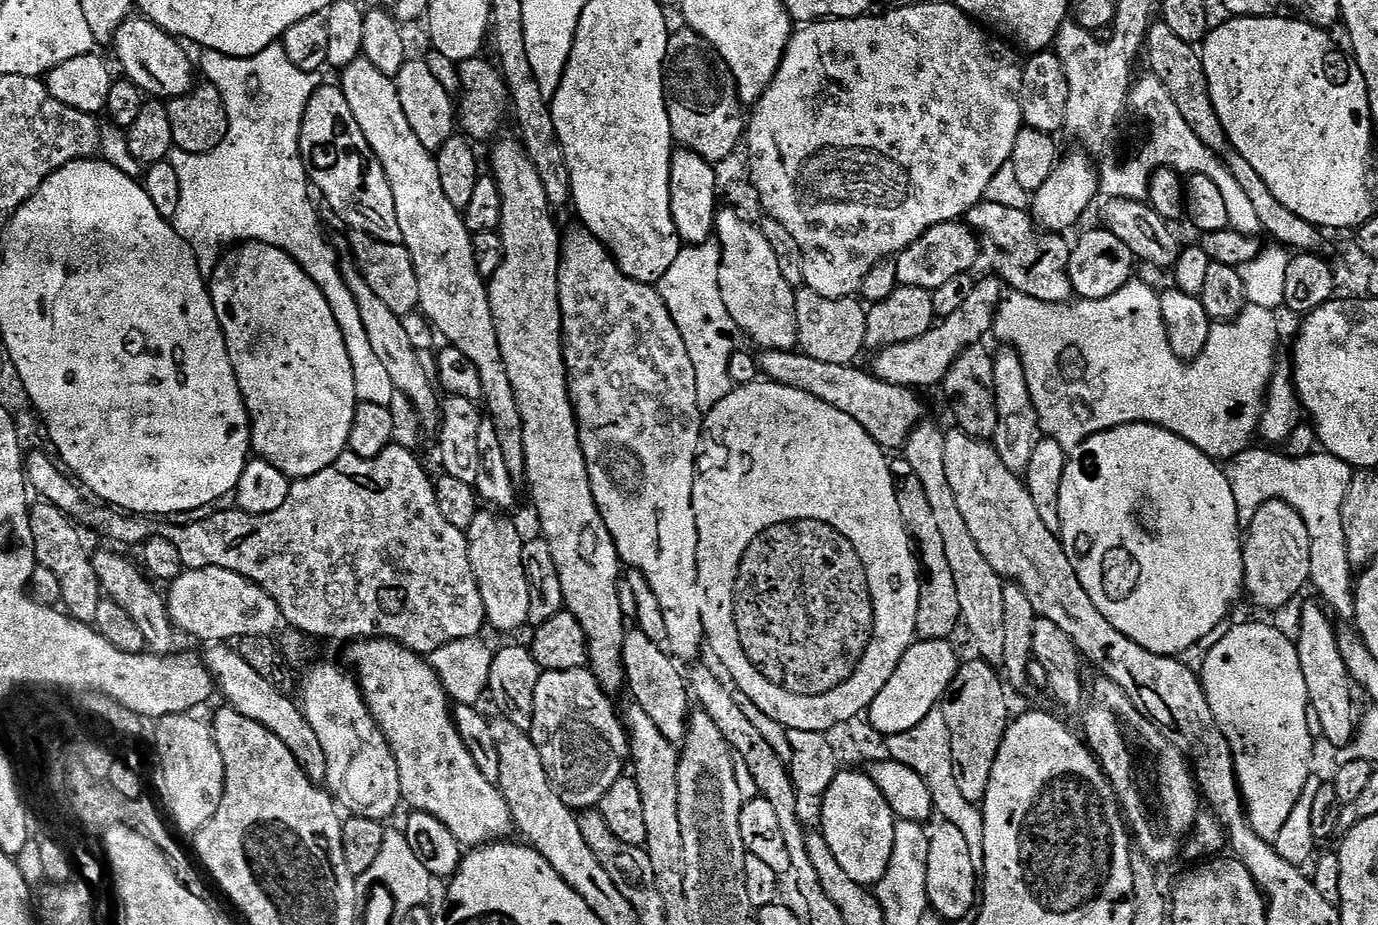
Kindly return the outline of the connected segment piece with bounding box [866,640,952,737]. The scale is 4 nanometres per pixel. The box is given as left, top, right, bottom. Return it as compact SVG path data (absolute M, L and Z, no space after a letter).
M920 640L913 642L904 652L904 657L896 663L896 669L890 674L886 686L872 700L866 713L866 719L874 730L884 736L894 736L910 730L919 723L924 703L928 700L928 668L944 668L952 656L951 643L948 640Z

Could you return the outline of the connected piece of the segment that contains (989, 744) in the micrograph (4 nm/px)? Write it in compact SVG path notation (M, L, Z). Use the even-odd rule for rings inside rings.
M973 658L969 664L960 668L960 673L952 680L948 688L948 701L943 701L949 728L955 740L956 762L964 767L964 792L977 796L984 795L988 778L992 774L992 764L996 761L996 751L1010 723L1010 716L1004 713L1003 679L996 680L993 665L987 660Z

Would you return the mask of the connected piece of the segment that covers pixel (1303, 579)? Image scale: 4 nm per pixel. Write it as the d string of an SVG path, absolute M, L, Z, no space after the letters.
M1272 500L1260 506L1251 521L1246 524L1246 535L1242 540L1244 561L1244 585L1246 596L1260 608L1284 608L1300 591L1309 587L1311 578L1310 562L1311 538L1306 522L1290 505L1281 500Z

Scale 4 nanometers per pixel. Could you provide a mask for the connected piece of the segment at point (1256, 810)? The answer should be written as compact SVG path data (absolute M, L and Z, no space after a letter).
M1236 624L1230 627L1210 648L1204 656L1204 666L1200 669L1201 684L1207 701L1210 702L1210 710L1214 714L1216 721L1220 723L1220 729L1227 739L1232 750L1232 761L1236 767L1236 782L1240 790L1241 797L1246 809L1246 819L1251 824L1262 839L1269 842L1275 841L1282 826L1286 825L1286 820L1290 816L1294 804L1298 802L1299 795L1302 794L1303 787L1309 773L1313 771L1312 766L1312 732L1308 729L1308 716L1310 720L1310 701L1308 699L1308 687L1306 678L1300 669L1300 654L1295 643L1292 644L1276 628L1271 628L1268 624Z

